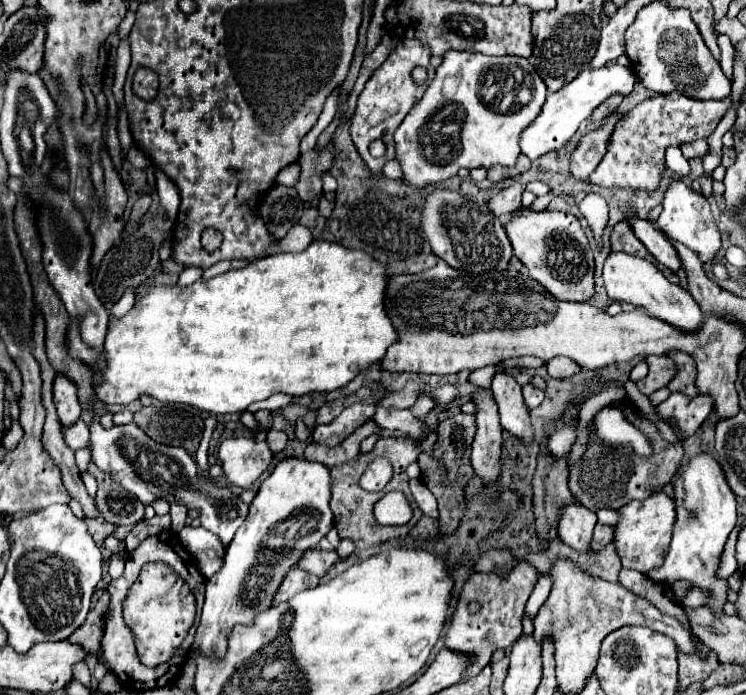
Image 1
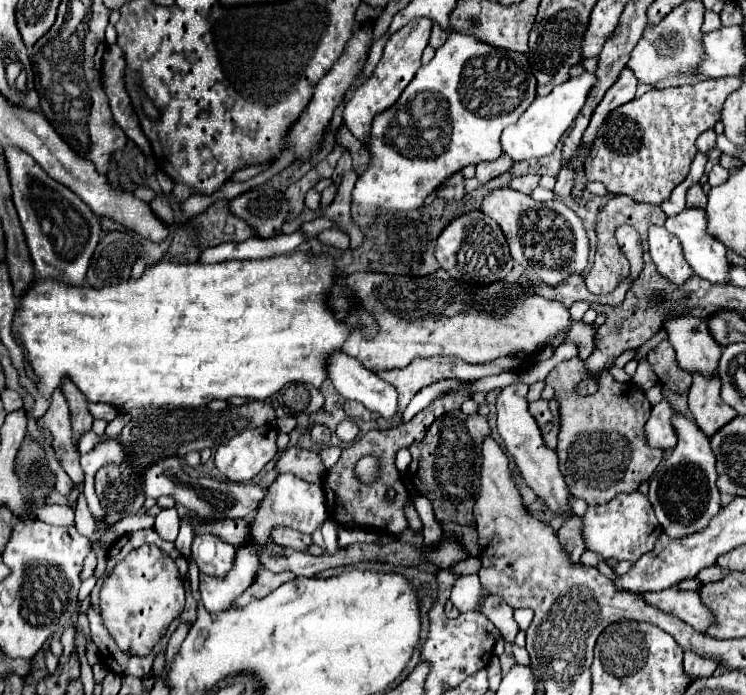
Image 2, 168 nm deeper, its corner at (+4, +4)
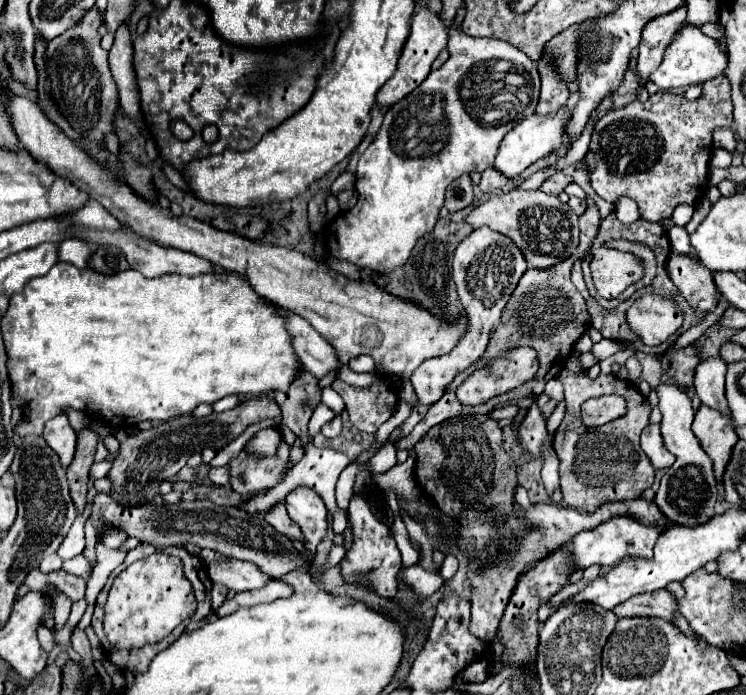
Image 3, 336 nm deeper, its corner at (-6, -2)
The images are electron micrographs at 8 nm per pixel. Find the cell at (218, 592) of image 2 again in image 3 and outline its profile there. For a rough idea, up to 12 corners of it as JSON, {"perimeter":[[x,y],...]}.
{"perimeter":[[312,488],[286,496],[308,556],[328,530],[328,510]]}

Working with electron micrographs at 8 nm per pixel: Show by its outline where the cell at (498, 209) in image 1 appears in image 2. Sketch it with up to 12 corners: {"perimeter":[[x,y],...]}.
{"perimeter":[[538,174],[510,180],[510,188],[532,194],[538,186]]}

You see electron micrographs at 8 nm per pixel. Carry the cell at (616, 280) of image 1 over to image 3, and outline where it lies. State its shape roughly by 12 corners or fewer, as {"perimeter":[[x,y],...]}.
{"perimeter":[[722,356],[700,360],[694,388],[702,404],[730,414]]}

